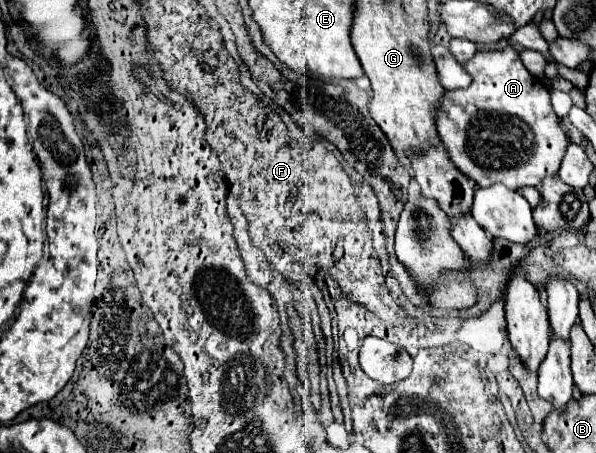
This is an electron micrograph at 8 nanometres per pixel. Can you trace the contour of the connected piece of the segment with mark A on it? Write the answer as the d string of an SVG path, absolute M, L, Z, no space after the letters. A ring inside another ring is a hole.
M505 47L501 51L477 51L473 59L463 63L463 69L473 77L471 85L467 89L445 91L437 107L435 127L447 157L479 187L491 187L495 183L503 183L509 189L519 189L525 185L539 187L543 177L557 173L563 151L569 143L561 121L551 107L549 89L523 67L519 53L513 47Z

